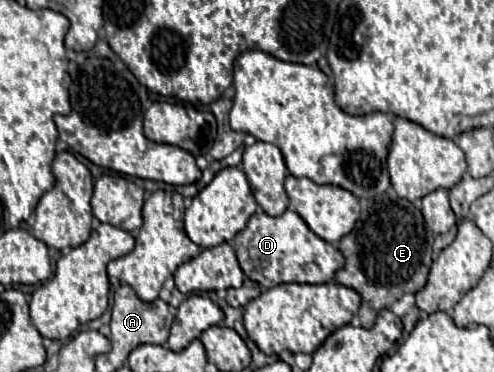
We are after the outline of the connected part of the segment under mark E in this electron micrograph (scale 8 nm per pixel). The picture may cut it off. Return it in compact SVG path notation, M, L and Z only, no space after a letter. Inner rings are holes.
M384 193L374 199L366 219L358 221L354 231L340 239L338 249L344 255L346 265L336 271L334 281L360 293L362 305L358 319L362 327L370 329L380 309L390 307L404 293L416 293L426 285L432 251L426 249L424 235L426 229L420 209L394 193Z

